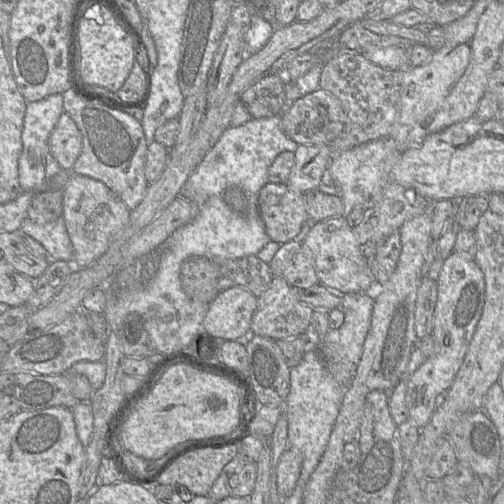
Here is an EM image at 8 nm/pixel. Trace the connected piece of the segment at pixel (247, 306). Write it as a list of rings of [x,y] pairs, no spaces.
[[[234,286],[234,287],[230,287],[224,291],[221,291],[220,293],[218,293],[215,298],[210,302],[207,312],[205,314],[204,317],[204,321],[203,321],[203,332],[205,333],[205,338],[208,340],[204,340],[205,341],[211,341],[211,340],[237,340],[237,341],[243,341],[245,338],[247,338],[250,333],[251,333],[251,323],[252,323],[252,318],[253,315],[255,313],[257,309],[257,297],[254,296],[249,290],[247,290],[244,287],[241,286]]]

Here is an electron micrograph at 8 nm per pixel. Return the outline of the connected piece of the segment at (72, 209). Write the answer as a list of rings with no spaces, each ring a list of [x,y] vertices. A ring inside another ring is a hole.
[[[72,173],[63,187],[62,215],[73,246],[73,265],[85,268],[104,254],[112,236],[128,224],[130,211],[103,182]]]

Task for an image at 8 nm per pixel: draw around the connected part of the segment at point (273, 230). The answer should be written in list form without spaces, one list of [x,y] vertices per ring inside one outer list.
[[[266,183],[259,192],[259,212],[271,241],[285,244],[306,230],[305,195],[286,184]]]

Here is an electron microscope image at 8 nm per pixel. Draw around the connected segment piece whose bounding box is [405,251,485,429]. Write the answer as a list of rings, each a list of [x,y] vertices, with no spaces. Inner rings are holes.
[[[451,252],[445,258],[436,282],[438,295],[432,330],[436,353],[412,375],[405,377],[408,420],[413,421],[419,429],[429,422],[441,398],[439,396],[443,397],[453,384],[481,318],[485,302],[484,275],[470,254]]]

